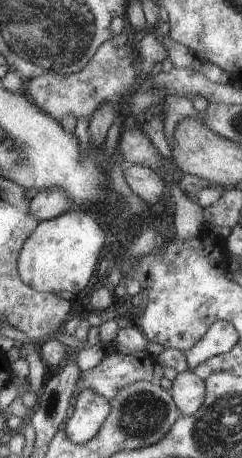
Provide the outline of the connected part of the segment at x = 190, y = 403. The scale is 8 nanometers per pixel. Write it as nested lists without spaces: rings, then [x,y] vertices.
[[[190,369],[177,374],[170,390],[182,418],[191,418],[206,402],[206,382]]]

